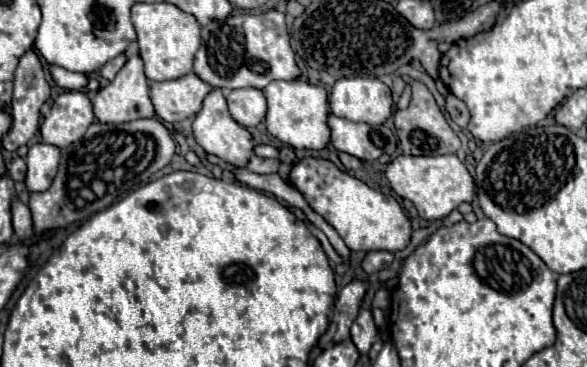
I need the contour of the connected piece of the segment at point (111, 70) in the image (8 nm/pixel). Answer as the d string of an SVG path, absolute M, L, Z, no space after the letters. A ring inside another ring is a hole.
M121 53L121 55L113 57L111 61L107 61L107 63L99 69L99 75L101 75L101 77L105 77L105 79L109 79L109 81L111 81L111 79L115 79L115 75L121 71L121 67L127 63L127 59L129 59L129 57L127 57L125 53Z

